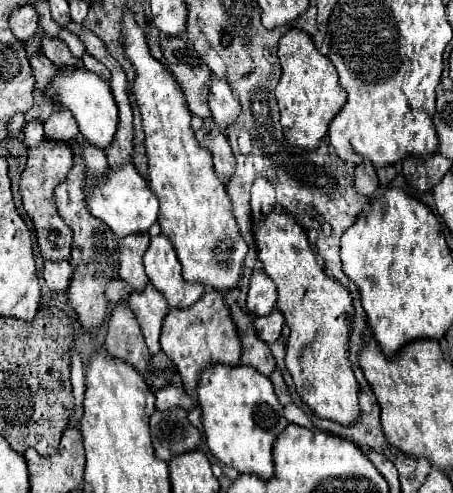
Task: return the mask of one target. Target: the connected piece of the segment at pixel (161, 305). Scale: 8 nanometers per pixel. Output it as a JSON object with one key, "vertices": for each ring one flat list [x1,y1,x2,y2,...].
{"vertices":[[146,286,146,290,138,292,138,294,130,294,128,298,130,310,134,312,150,354,158,354,160,352,160,332,162,332,162,322,170,310,168,302,162,298,162,294,158,294,154,290,154,286]]}

